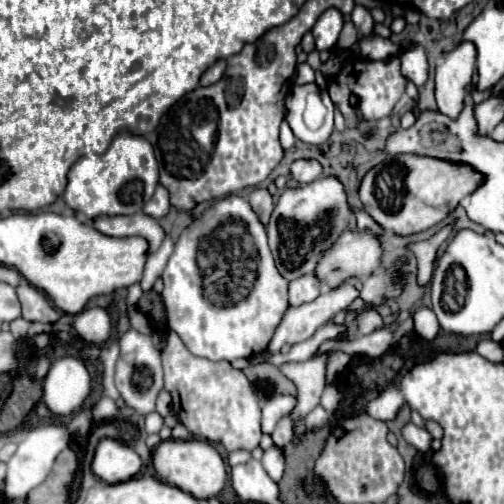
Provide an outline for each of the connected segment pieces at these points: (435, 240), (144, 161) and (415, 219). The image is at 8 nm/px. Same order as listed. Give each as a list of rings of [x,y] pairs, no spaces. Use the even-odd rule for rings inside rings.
[[[449,224],[443,227],[432,238],[419,243],[411,243],[407,249],[411,249],[417,257],[419,263],[419,283],[421,285],[429,285],[431,277],[433,277],[433,269],[435,269],[435,253],[438,252],[442,242],[447,241],[451,236],[455,227]]]
[[[121,133],[113,139],[103,155],[81,157],[69,171],[69,183],[63,193],[73,213],[85,215],[89,221],[97,215],[133,215],[151,199],[157,183],[157,159],[151,143],[133,133]]]
[[[395,155],[395,157],[387,157],[383,163],[367,171],[359,187],[359,197],[365,211],[383,229],[399,233],[399,235],[411,235],[411,233],[425,231],[437,225],[439,221],[443,221],[459,205],[459,201],[471,195],[473,191],[477,191],[481,183],[485,183],[485,175],[477,175],[477,169],[465,167],[465,163],[449,163],[447,159],[429,159],[421,155]]]

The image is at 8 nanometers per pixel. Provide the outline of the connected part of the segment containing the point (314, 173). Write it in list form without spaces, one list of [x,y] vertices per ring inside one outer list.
[[[297,159],[291,165],[291,177],[301,185],[319,179],[321,173],[323,173],[323,167],[315,159]]]

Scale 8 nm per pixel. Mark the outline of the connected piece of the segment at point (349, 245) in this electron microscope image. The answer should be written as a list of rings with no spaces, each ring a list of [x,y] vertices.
[[[345,231],[337,243],[321,257],[315,273],[329,287],[337,287],[349,277],[371,275],[381,257],[379,239],[369,231]]]

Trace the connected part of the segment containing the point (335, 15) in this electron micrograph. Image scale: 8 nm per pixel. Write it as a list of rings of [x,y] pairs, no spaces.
[[[327,9],[311,29],[313,37],[315,37],[315,43],[317,43],[317,49],[323,51],[323,49],[335,47],[341,27],[343,27],[341,13],[337,9]]]

